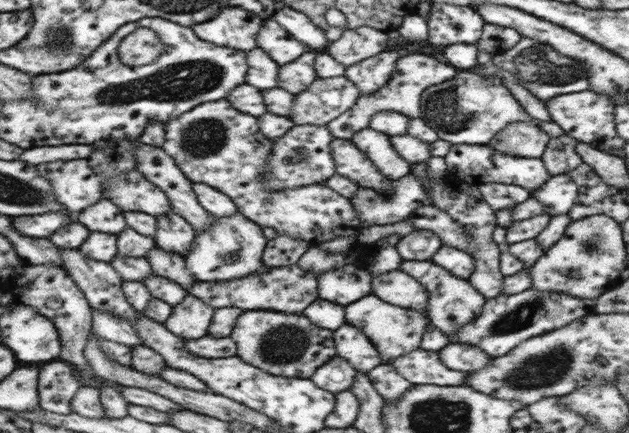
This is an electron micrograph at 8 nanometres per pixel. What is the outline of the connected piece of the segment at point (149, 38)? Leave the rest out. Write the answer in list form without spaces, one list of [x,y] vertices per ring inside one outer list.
[[[141,28],[121,41],[118,55],[122,63],[132,67],[153,62],[163,51],[164,46],[158,41],[157,33]]]

